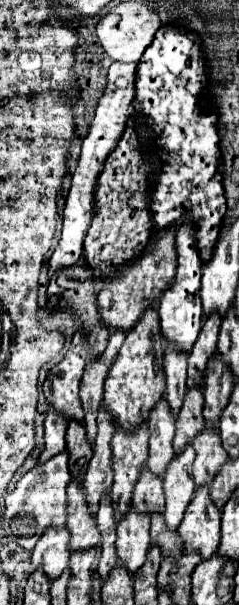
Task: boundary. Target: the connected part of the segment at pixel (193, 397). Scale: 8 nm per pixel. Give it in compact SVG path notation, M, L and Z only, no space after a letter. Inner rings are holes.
M198 386L190 388L186 392L180 416L176 418L176 436L174 436L174 454L178 454L178 450L182 450L182 446L186 446L186 442L194 442L194 434L198 434L198 430L202 430L202 426L206 424L204 416L202 416L202 408L204 408L204 394Z

